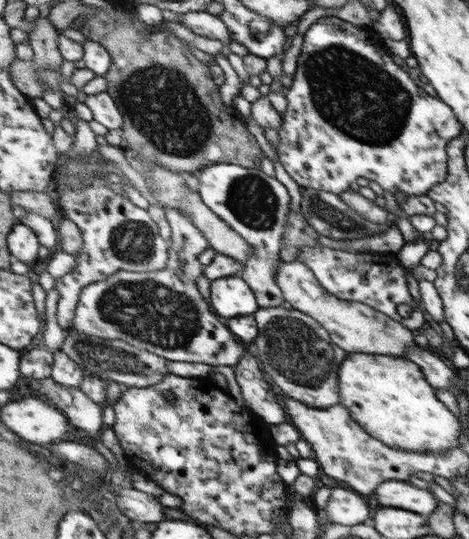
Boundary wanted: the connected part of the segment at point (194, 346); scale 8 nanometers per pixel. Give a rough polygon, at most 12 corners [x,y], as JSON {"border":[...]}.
{"border":[[165,208],[170,264],[81,292],[73,330],[176,362],[247,352],[196,288],[210,241]]}

